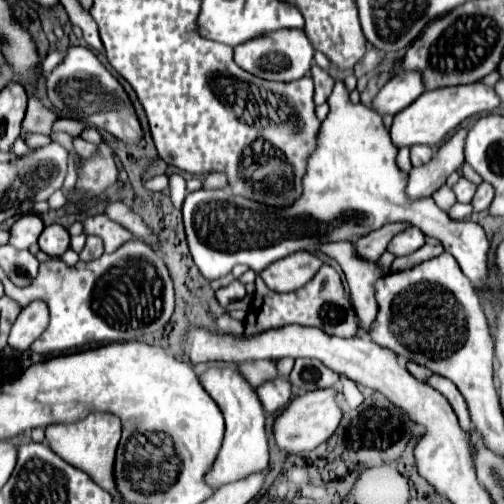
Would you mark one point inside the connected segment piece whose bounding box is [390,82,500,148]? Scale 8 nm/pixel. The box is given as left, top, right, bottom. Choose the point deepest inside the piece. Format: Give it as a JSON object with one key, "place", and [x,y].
{"place":[430,117]}

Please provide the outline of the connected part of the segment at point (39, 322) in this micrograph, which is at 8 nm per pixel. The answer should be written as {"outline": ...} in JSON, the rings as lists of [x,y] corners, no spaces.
{"outline":[[[30,302],[26,308],[22,308],[20,316],[16,318],[8,344],[16,350],[28,350],[32,342],[44,332],[48,326],[48,306],[46,302]]]}

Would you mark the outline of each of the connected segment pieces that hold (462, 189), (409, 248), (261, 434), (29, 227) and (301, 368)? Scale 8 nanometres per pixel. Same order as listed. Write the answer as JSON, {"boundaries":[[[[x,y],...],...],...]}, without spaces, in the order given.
{"boundaries":[[[[460,178],[460,180],[456,182],[456,186],[452,186],[452,190],[454,190],[458,202],[470,202],[470,200],[472,200],[472,194],[476,192],[476,184],[468,182],[466,178]]],[[[408,226],[392,236],[386,250],[394,256],[408,256],[422,246],[424,246],[424,234],[420,234],[420,230],[416,230],[414,226]]],[[[210,368],[200,376],[200,382],[204,390],[212,396],[212,400],[222,410],[222,416],[226,420],[226,432],[222,440],[222,448],[212,464],[212,468],[206,472],[204,482],[218,490],[224,484],[244,480],[252,474],[262,472],[268,466],[268,438],[266,438],[266,416],[264,408],[256,396],[256,390],[242,378],[238,370],[232,368]]],[[[28,212],[14,222],[14,226],[10,230],[10,244],[16,246],[18,250],[30,248],[30,244],[34,244],[38,240],[42,230],[44,230],[42,218],[36,212]]],[[[298,358],[288,380],[290,380],[292,390],[296,394],[304,394],[304,392],[310,392],[310,390],[336,386],[338,384],[338,374],[334,370],[326,368],[320,360]]]]}

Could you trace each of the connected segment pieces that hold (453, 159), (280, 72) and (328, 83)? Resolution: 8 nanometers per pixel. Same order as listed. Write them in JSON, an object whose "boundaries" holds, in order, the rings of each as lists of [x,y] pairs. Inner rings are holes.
{"boundaries":[[[[462,126],[450,140],[446,140],[438,152],[432,156],[430,162],[424,166],[412,168],[410,170],[410,180],[408,180],[408,196],[418,198],[418,196],[430,196],[434,190],[438,190],[446,178],[458,170],[464,162],[464,140],[468,134],[470,126]]],[[[274,30],[270,34],[252,38],[250,42],[244,42],[234,48],[234,62],[244,68],[246,72],[264,78],[264,80],[276,80],[276,82],[290,82],[298,80],[308,74],[312,66],[314,48],[306,34],[302,30]]],[[[312,66],[310,70],[312,74],[312,80],[314,80],[314,86],[316,86],[316,92],[314,92],[314,102],[316,104],[324,104],[332,92],[332,86],[334,86],[334,80],[330,78],[330,74],[326,70],[322,70],[320,66]]]]}

